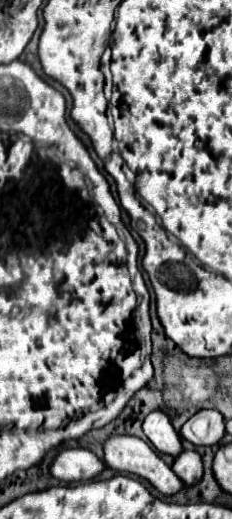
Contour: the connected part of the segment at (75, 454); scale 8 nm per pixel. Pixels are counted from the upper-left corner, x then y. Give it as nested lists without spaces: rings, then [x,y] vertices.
[[[82,447],[62,449],[50,463],[50,475],[66,483],[92,479],[102,469],[104,469],[104,463],[92,451]]]

